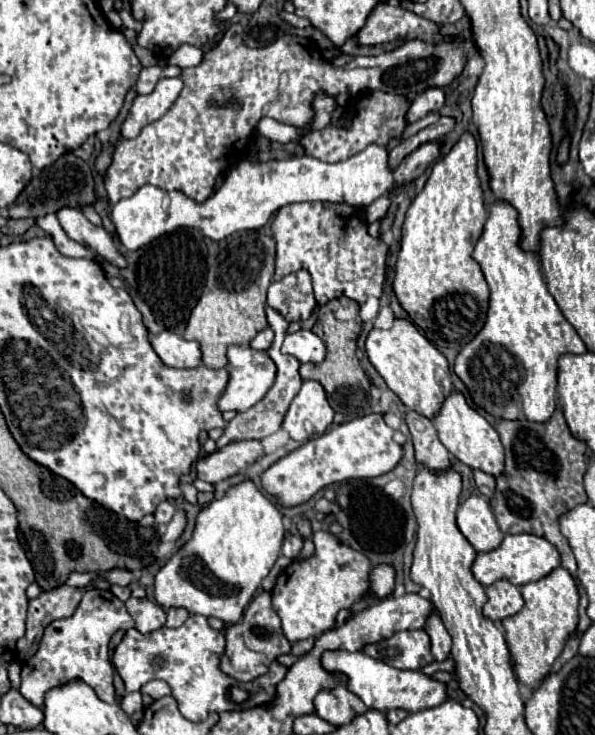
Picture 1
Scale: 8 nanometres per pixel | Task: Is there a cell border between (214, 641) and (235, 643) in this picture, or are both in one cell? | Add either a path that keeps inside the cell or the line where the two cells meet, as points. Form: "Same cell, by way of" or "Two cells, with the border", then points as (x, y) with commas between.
Two cells, with the border (224, 631), (226, 650), (222, 655), (220, 667), (226, 675), (230, 675), (230, 677), (234, 677), (238, 681), (246, 682)

